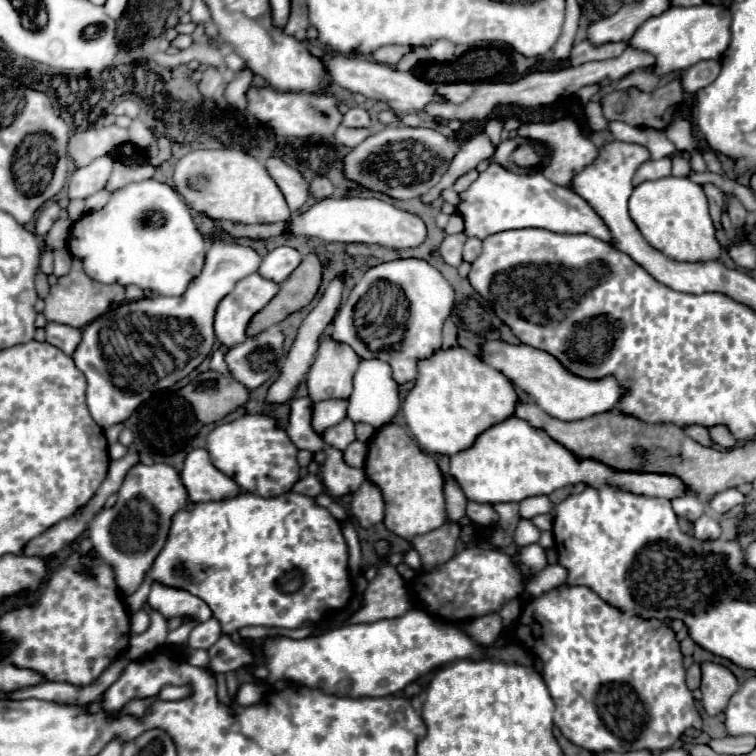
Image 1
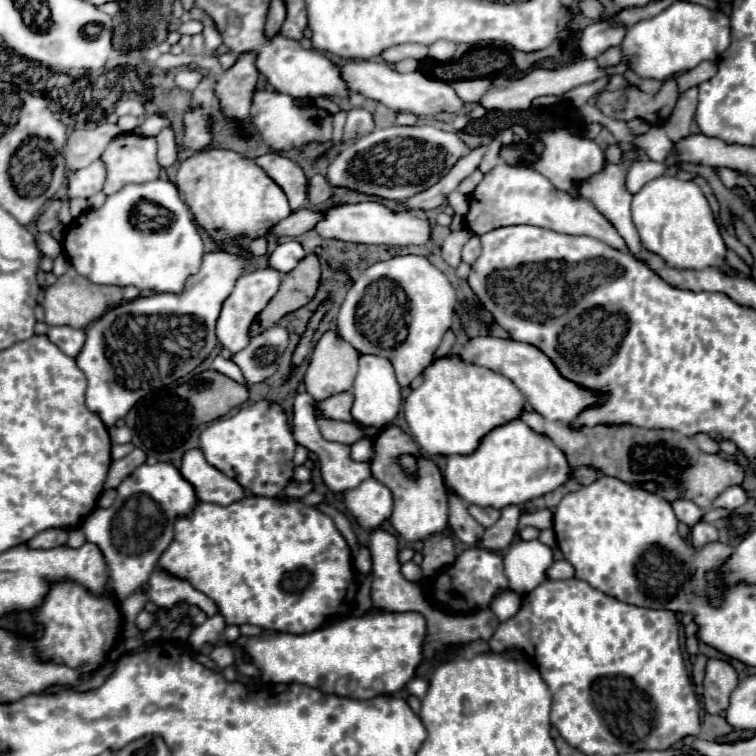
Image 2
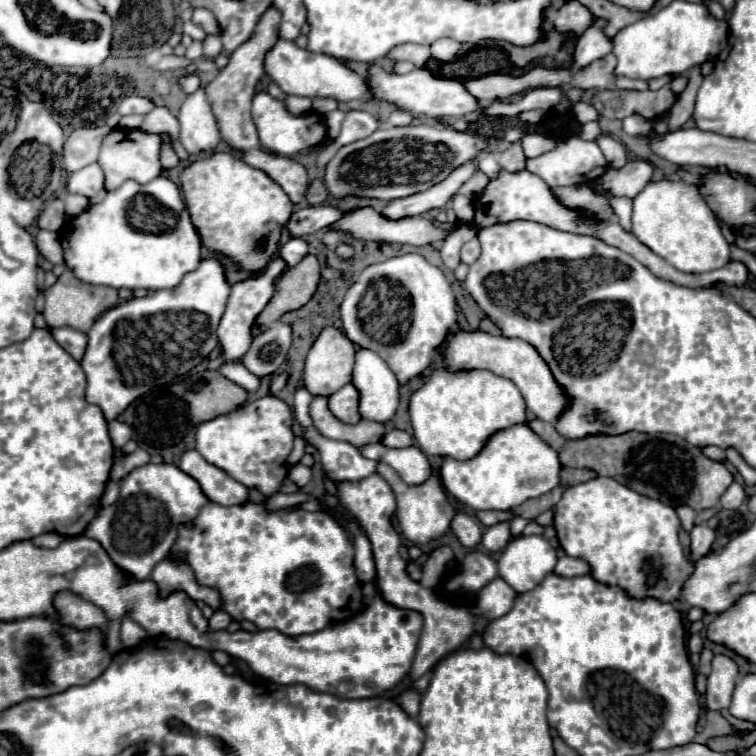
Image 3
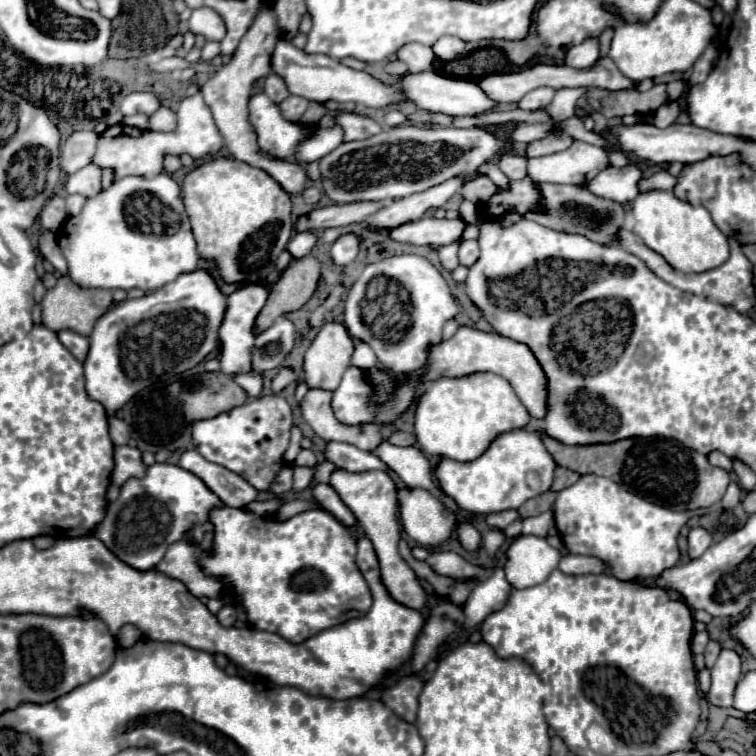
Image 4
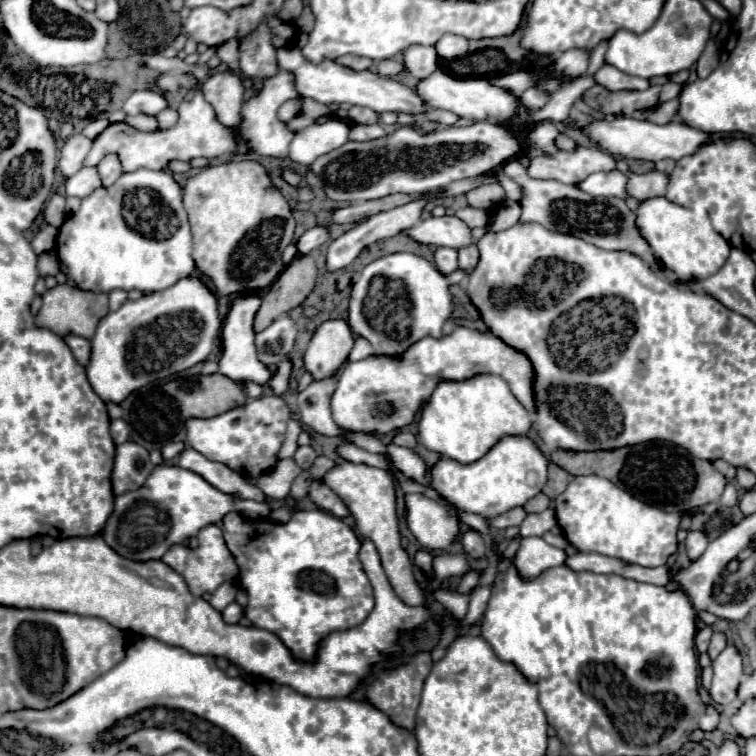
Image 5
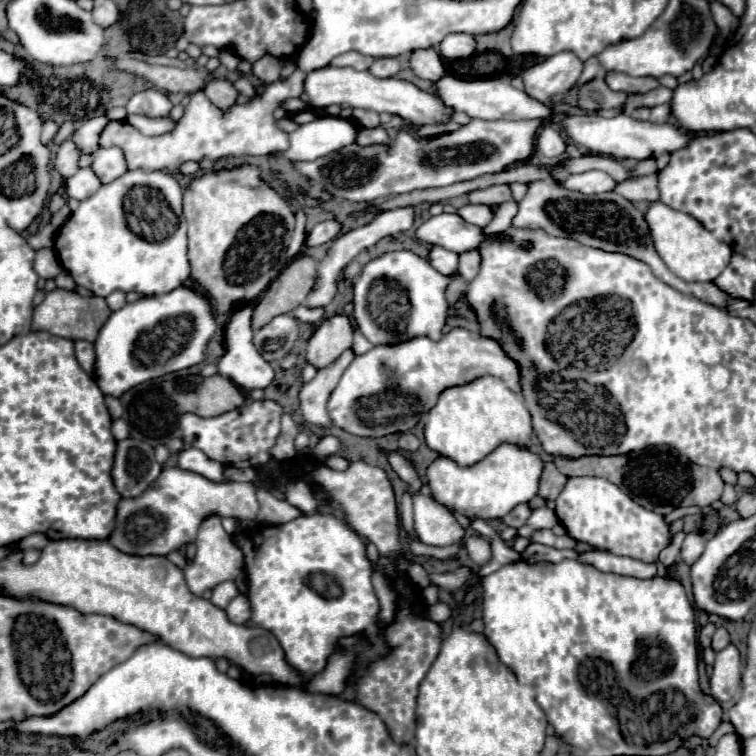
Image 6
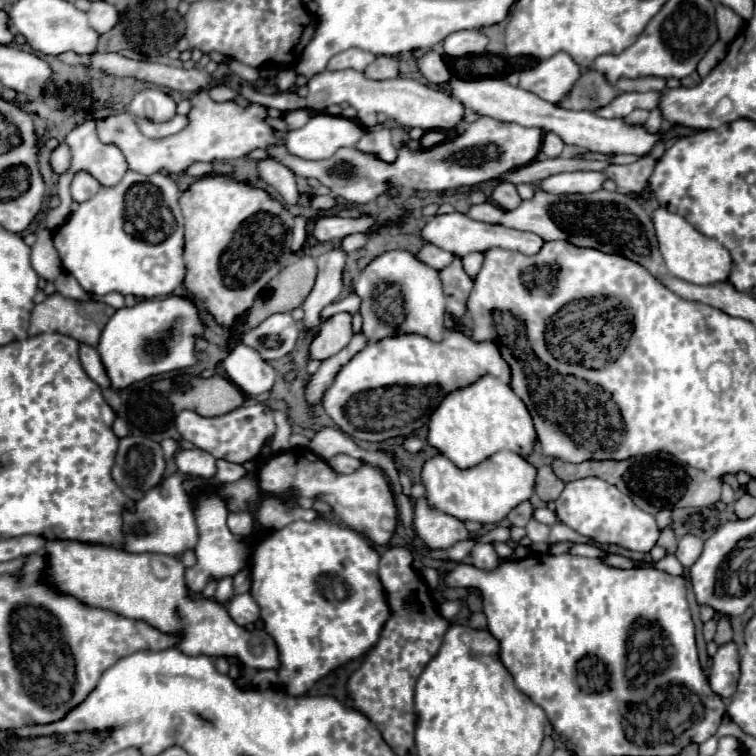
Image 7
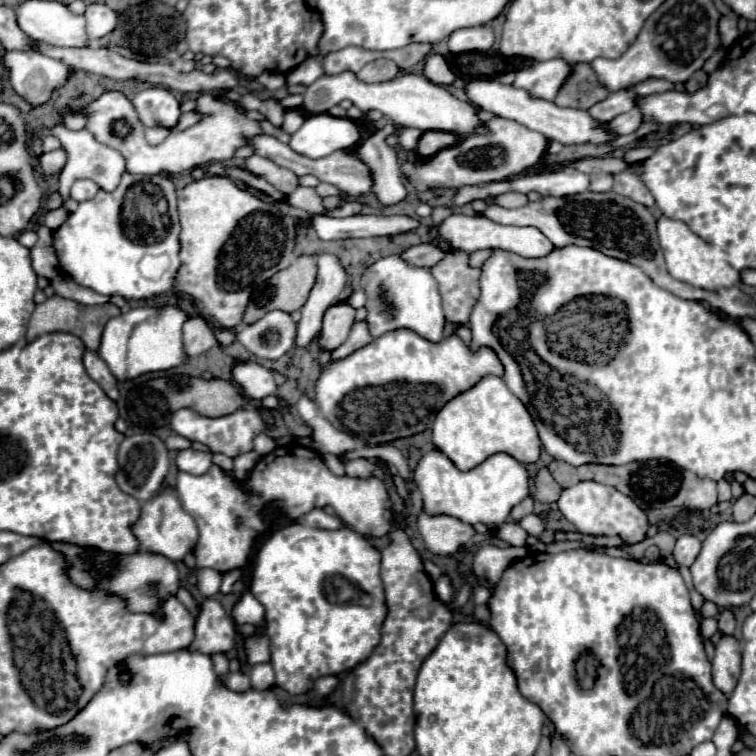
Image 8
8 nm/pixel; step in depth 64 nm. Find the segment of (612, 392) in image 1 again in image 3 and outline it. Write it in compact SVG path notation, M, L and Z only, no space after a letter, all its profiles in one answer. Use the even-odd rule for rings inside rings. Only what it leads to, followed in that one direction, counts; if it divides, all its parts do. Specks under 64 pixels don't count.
M460 330L458 334L454 334L444 348L444 366L452 372L460 372L460 370L490 370L498 376L504 376L508 380L512 380L522 398L526 400L528 410L544 420L544 422L554 422L554 418L558 418L558 414L562 414L562 410L568 406L568 398L566 394L562 394L562 388L554 382L554 376L550 374L550 368L546 366L546 362L542 362L540 354L534 350L534 346L530 346L524 340L518 338L506 338L506 336L492 336L486 332L466 332Z

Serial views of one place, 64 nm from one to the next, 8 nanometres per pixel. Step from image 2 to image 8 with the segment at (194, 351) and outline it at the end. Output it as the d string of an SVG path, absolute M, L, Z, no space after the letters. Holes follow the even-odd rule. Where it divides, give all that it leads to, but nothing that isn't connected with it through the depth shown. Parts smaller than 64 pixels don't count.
M146 304L146 306L132 308L106 322L98 354L118 380L132 380L146 372L170 370L182 364L186 358L182 348L184 320L186 320L186 312L182 312L176 306L166 306L162 310L156 310L150 304Z

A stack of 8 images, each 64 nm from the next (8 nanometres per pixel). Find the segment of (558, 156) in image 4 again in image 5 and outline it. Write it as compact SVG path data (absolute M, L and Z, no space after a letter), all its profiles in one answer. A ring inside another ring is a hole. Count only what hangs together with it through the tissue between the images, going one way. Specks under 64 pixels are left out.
M578 146L576 152L558 152L554 156L540 156L534 158L528 166L528 176L544 178L544 180L558 180L562 184L574 184L586 178L592 172L600 170L616 170L614 156L606 154L600 148L582 148Z

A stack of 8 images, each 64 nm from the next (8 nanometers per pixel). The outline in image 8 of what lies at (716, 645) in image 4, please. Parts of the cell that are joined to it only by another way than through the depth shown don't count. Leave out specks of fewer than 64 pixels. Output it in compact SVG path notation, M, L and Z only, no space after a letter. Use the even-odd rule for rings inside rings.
M730 608L722 610L720 614L720 620L718 620L718 628L722 634L734 634L734 626L736 626L736 618L734 618L734 612Z

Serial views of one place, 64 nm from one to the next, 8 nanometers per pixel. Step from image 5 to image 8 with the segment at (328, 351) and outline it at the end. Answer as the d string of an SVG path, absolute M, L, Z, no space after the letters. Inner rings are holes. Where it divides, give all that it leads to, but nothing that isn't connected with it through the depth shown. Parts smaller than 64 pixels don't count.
M338 300L326 310L322 332L318 338L322 350L336 350L348 338L350 328L354 324L354 316L356 308L352 308L346 300Z

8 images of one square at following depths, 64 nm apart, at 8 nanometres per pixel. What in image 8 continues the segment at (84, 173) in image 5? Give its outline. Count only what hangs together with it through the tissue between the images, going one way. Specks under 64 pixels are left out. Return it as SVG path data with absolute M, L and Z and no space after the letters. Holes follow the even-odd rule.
M76 180L72 184L72 190L70 190L70 196L76 200L76 202L84 202L84 200L90 200L94 198L94 194L98 192L98 184L92 182L92 180Z

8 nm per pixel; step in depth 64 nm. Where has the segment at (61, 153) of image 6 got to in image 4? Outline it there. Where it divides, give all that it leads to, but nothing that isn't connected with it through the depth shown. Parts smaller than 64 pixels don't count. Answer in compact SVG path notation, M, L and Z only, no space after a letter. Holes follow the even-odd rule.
M74 132L62 146L60 166L66 174L74 174L86 164L94 154L94 146L98 142L98 134L94 132Z

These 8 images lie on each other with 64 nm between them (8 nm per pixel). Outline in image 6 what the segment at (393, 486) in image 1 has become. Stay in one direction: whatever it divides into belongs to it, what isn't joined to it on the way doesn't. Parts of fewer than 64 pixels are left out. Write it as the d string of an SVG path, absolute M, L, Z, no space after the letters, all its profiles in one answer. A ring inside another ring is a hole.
M412 432L402 434L400 440L398 440L398 444L400 444L400 448L404 448L404 450L408 450L408 452L414 452L414 450L420 448L420 440L418 440ZM414 494L414 530L420 542L430 546L450 546L464 538L466 530L452 512L434 502L430 496Z

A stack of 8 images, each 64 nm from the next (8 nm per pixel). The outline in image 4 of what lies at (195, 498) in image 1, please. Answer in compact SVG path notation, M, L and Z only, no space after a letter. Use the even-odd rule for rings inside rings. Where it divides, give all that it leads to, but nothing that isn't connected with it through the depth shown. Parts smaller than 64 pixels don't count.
M186 450L180 456L180 468L202 478L204 484L214 490L214 494L218 494L226 506L244 508L248 502L258 498L258 490L250 486L242 476L226 470L224 466L208 462L196 450Z

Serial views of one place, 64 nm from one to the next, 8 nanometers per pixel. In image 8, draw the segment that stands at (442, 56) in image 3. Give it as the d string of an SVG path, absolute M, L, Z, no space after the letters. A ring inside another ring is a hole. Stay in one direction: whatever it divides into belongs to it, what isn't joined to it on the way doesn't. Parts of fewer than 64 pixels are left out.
M474 26L474 28L462 28L450 34L448 48L454 54L460 52L488 52L494 44L494 30L490 26Z

